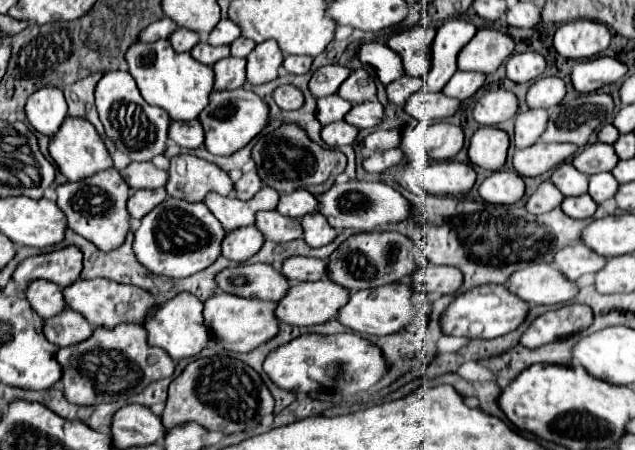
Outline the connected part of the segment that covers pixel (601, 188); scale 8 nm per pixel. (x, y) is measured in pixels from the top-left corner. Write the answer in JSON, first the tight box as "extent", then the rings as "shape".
{"extent":[589,173,619,205],"shape":[[[597,173],[589,177],[589,195],[597,205],[611,199],[617,189],[619,189],[619,183],[613,179],[611,173]]]}

